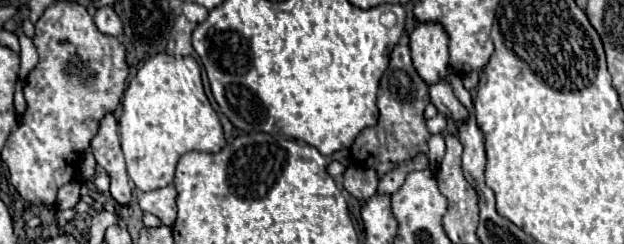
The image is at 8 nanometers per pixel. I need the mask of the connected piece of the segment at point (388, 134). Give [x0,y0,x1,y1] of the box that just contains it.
[350,35,430,177]

